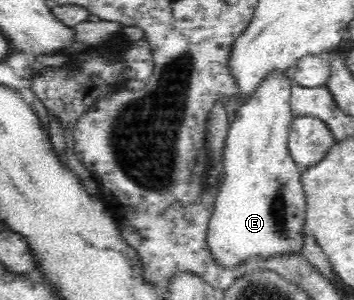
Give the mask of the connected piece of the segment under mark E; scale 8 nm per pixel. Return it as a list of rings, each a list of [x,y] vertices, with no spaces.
[[[270,72],[262,84],[256,91],[239,107],[237,114],[232,119],[232,124],[229,125],[227,136],[225,139],[225,149],[223,151],[223,177],[224,180],[218,185],[218,193],[214,199],[214,213],[212,213],[209,229],[207,232],[207,245],[211,250],[214,262],[226,268],[235,268],[240,262],[247,260],[250,257],[278,257],[278,255],[290,255],[290,253],[301,253],[302,245],[304,245],[305,223],[306,223],[306,200],[304,188],[301,180],[302,168],[294,161],[288,149],[288,141],[291,129],[292,120],[296,117],[292,113],[291,108],[291,87],[292,79],[286,76],[286,72]]]

